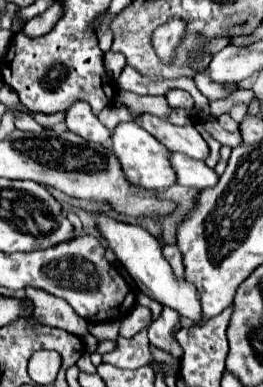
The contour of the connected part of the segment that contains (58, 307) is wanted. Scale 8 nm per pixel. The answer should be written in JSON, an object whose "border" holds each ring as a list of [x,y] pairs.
{"border":[[[26,289],[26,297],[34,303],[36,321],[42,321],[42,325],[64,329],[80,337],[82,341],[86,341],[86,351],[96,353],[98,341],[88,333],[88,323],[82,317],[76,317],[76,313],[72,313],[72,307],[66,301],[60,301],[50,293],[40,293],[40,289]]]}

